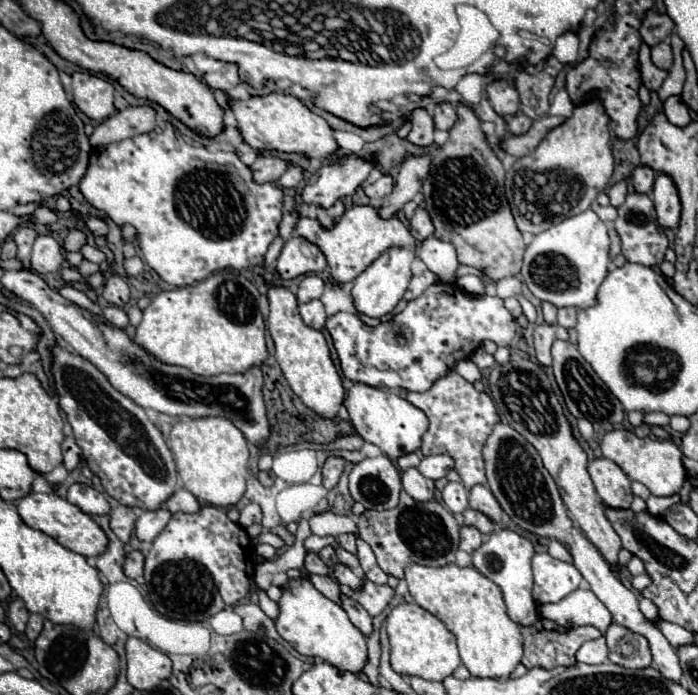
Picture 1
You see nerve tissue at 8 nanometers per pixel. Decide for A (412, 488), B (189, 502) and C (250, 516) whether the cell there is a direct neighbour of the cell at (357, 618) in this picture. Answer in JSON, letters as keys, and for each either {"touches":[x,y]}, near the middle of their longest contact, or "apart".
{"A":"apart","B":"apart","C":"apart"}

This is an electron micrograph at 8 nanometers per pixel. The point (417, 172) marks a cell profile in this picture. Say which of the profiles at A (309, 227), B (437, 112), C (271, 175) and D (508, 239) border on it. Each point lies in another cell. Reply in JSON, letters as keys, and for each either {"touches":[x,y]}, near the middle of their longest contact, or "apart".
{"A":{"touches":[385,217]},"B":"apart","C":"apart","D":{"touches":[424,181]}}

